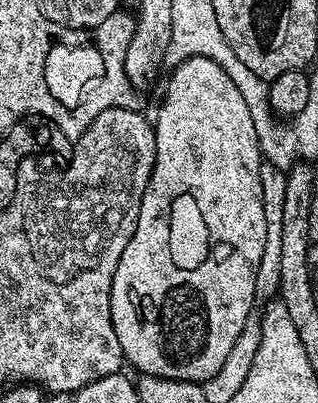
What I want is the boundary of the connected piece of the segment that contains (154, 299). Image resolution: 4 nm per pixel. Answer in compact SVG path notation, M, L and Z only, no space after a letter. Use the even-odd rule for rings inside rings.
M204 57L185 59L179 67L173 68L171 75L174 76L166 87L166 104L159 109L158 119L154 123L157 147L152 177L144 189L140 217L136 221L132 241L124 245L124 253L120 253L120 261L112 277L112 325L120 341L122 358L129 366L131 363L135 367L135 372L203 384L218 372L220 365L224 365L228 353L232 353L232 345L236 345L244 325L252 318L253 311L250 310L254 307L254 295L259 294L256 277L258 266L264 257L266 240L264 201L260 189L260 165L264 160L258 147L256 125L252 125L252 113L248 113L248 105L244 102L244 97L240 97L240 89L232 85L232 77L228 77L228 73L224 73L224 69L216 65L216 61L208 61Z

